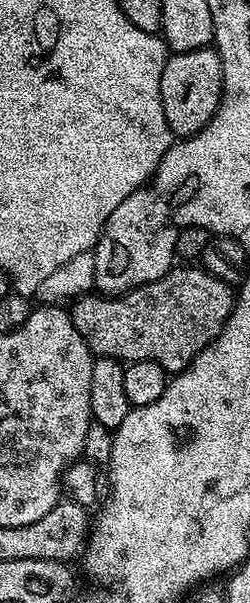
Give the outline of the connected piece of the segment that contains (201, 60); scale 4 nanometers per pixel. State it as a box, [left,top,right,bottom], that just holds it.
[161,46,225,140]

